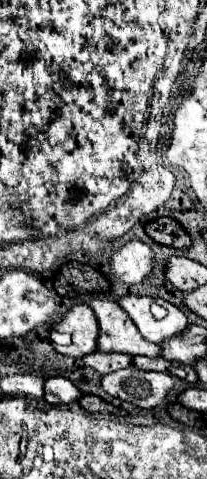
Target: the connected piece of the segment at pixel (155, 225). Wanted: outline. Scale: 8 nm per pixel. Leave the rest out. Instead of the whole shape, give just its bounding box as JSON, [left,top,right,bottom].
[145,218,191,250]

